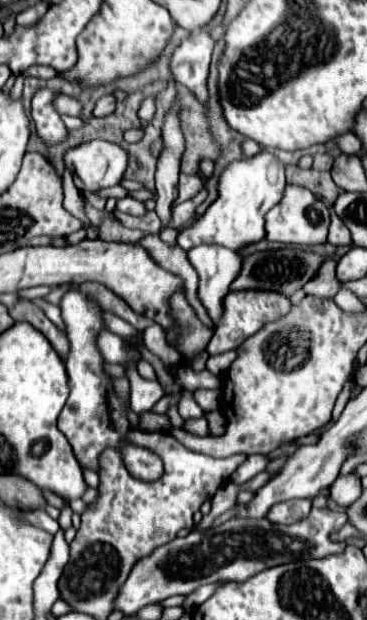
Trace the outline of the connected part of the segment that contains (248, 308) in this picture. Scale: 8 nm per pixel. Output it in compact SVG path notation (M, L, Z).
M233 291L225 297L223 305L225 305L223 317L215 329L213 339L207 345L207 351L211 355L217 355L223 351L229 351L229 349L237 349L247 337L251 337L255 331L259 331L265 323L275 321L279 315L285 315L291 309L289 297L283 293L277 293L277 291L243 291L243 293Z

